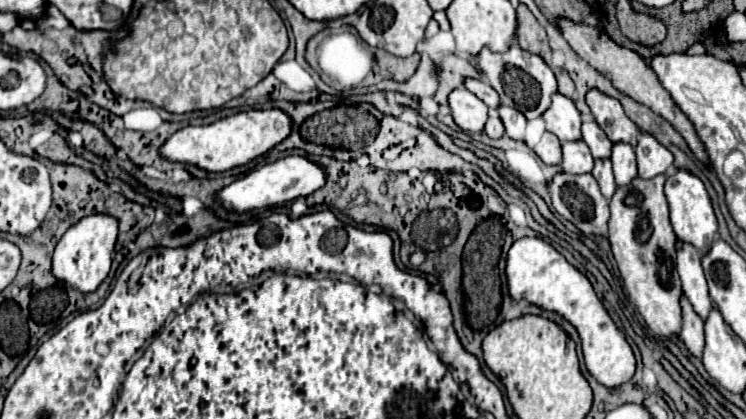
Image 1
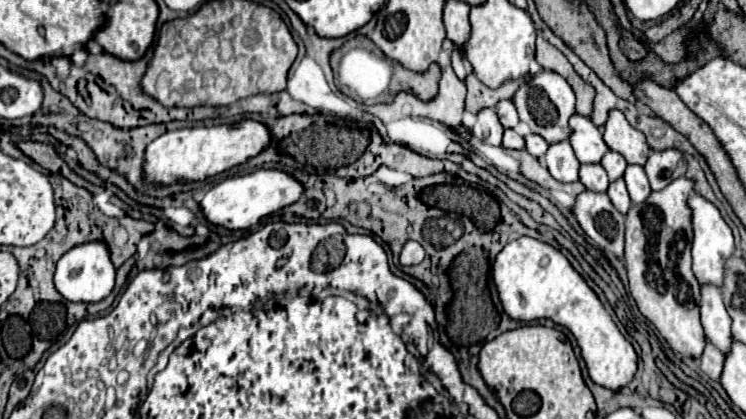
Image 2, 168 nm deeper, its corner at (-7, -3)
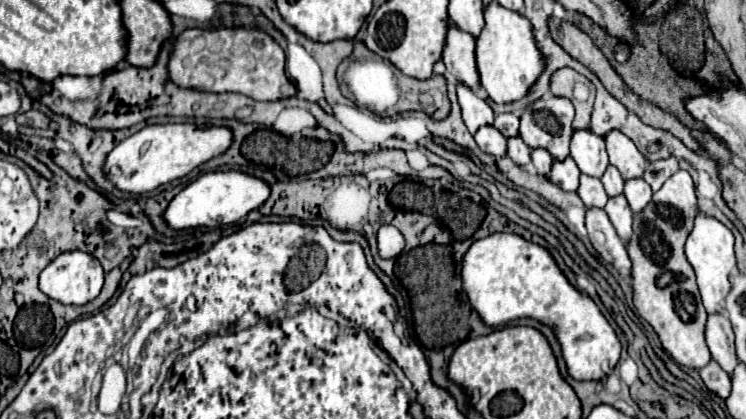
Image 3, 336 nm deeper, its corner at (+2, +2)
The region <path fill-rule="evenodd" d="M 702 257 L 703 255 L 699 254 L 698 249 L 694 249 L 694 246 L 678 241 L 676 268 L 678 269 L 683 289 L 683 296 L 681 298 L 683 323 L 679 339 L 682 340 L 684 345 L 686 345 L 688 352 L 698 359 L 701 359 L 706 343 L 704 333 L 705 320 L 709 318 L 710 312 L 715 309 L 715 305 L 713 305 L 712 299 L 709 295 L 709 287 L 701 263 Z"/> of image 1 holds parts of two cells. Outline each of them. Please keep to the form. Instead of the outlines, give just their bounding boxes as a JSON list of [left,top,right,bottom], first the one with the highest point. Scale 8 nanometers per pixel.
[[676,241,715,321],[679,296,706,359]]

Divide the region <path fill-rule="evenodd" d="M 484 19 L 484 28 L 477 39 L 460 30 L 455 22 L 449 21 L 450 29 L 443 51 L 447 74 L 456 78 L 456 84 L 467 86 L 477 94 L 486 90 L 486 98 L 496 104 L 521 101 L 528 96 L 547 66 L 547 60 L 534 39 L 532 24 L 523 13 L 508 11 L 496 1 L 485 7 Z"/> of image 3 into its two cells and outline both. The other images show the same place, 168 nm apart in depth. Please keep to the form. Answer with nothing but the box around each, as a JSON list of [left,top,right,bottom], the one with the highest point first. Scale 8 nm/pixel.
[[475,1,547,105],[443,21,481,94]]

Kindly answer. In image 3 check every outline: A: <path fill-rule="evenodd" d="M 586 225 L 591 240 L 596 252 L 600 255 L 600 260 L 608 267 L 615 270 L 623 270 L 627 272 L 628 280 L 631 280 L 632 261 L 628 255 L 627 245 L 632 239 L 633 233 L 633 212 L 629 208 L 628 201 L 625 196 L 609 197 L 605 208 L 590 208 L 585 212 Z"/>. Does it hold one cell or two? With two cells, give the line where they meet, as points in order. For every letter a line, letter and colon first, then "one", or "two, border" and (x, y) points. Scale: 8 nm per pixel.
A: two, border (603, 209), (616, 235), (626, 245)

